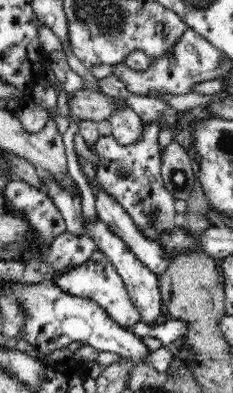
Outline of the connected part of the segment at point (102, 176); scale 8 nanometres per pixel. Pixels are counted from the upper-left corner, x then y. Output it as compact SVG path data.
M156 120L151 124L143 122L141 139L133 145L124 145L111 136L100 138L89 146L91 151L99 155L96 169L96 185L98 189L109 193L116 199L127 213L130 213L137 229L150 240L159 239L163 231L171 231L179 224L179 215L186 210L186 202L175 199L164 186L160 174L162 152L157 137L164 127Z

